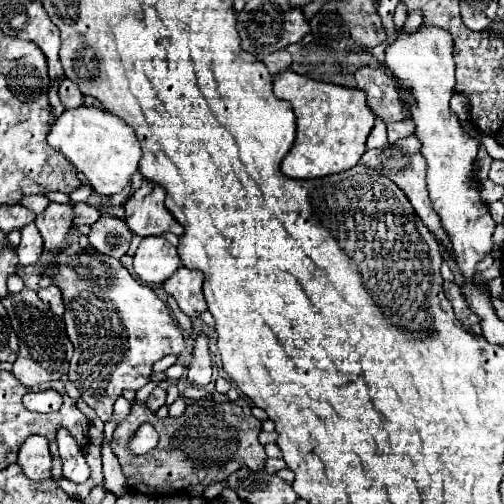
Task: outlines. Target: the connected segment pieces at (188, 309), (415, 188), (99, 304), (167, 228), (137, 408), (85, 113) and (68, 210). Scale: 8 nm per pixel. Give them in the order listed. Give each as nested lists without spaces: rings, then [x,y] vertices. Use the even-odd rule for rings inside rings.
[[[181,266],[165,284],[165,292],[171,294],[179,308],[189,316],[195,318],[199,316],[203,310],[207,310],[205,298],[203,298],[203,272],[201,270],[189,270],[185,266]]]
[[[411,134],[395,144],[385,144],[381,150],[367,150],[361,158],[361,162],[369,168],[375,168],[379,170],[381,174],[385,174],[387,178],[391,178],[409,198],[409,202],[413,204],[417,216],[423,220],[423,224],[437,236],[437,240],[441,240],[447,250],[451,252],[451,246],[449,246],[449,240],[445,236],[445,230],[441,228],[441,222],[439,222],[439,216],[435,214],[433,206],[431,206],[431,200],[429,200],[429,194],[427,194],[427,186],[425,186],[425,170],[427,170],[427,164],[425,164],[425,158],[421,156],[421,142],[417,142],[417,136]]]
[[[69,244],[53,262],[49,262],[41,270],[41,274],[51,272],[51,264],[59,264],[55,284],[63,292],[65,330],[75,346],[67,376],[81,390],[81,398],[97,412],[103,422],[107,422],[113,414],[115,400],[125,388],[141,388],[149,382],[151,364],[169,354],[181,356],[181,352],[185,350],[183,332],[171,318],[171,312],[165,302],[153,292],[153,288],[137,282],[119,260],[99,254],[93,248],[79,248],[77,244]]]
[[[143,180],[141,188],[135,190],[123,206],[129,230],[139,236],[157,236],[163,232],[173,232],[181,236],[183,228],[165,208],[165,196],[167,192],[159,184]]]
[[[135,398],[135,400],[131,400],[131,412],[129,412],[129,416],[115,428],[115,434],[113,434],[113,452],[117,454],[121,470],[125,472],[125,480],[127,480],[127,484],[129,484],[129,488],[133,492],[145,492],[145,496],[159,496],[161,498],[161,496],[179,494],[179,492],[189,490],[189,488],[193,488],[197,484],[207,486],[207,484],[225,480],[225,478],[229,478],[233,472],[237,472],[243,466],[247,466],[253,472],[261,472],[265,468],[267,456],[263,452],[263,446],[257,440],[259,432],[261,432],[261,420],[257,420],[251,414],[251,406],[243,398],[239,398],[235,402],[221,402],[221,404],[193,402],[193,404],[187,406],[185,414],[179,416],[179,418],[171,418],[171,416],[159,418],[155,410],[151,410],[145,402],[141,402],[141,400]],[[143,422],[149,422],[153,428],[165,428],[165,436],[161,434],[161,440],[165,440],[165,446],[159,444],[153,450],[149,450],[147,454],[137,456],[137,454],[131,454],[127,450],[127,440],[133,436],[133,432]]]
[[[87,106],[65,110],[53,124],[47,142],[53,150],[71,160],[75,168],[91,182],[93,190],[103,196],[121,192],[131,182],[131,176],[139,170],[141,148],[133,128],[107,110]]]
[[[55,204],[37,216],[37,230],[43,236],[45,254],[57,254],[69,242],[69,232],[73,228],[73,206],[71,204]]]

